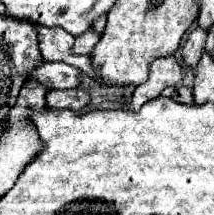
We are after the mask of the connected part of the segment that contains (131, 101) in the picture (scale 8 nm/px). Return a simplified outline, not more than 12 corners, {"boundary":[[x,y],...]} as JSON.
{"boundary":[[173,55],[149,65],[149,79],[119,103],[139,111],[169,85],[183,79],[183,67]]}

